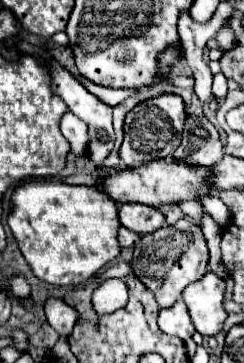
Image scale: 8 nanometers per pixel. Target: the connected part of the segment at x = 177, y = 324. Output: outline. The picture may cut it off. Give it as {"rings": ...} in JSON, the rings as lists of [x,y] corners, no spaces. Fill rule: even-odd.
{"rings":[[[178,300],[172,308],[166,308],[166,310],[160,310],[160,316],[158,316],[158,324],[160,324],[160,330],[170,334],[170,336],[176,336],[180,340],[188,340],[194,336],[196,328],[192,326],[192,320],[190,320],[190,314],[184,306],[182,300]]]}

